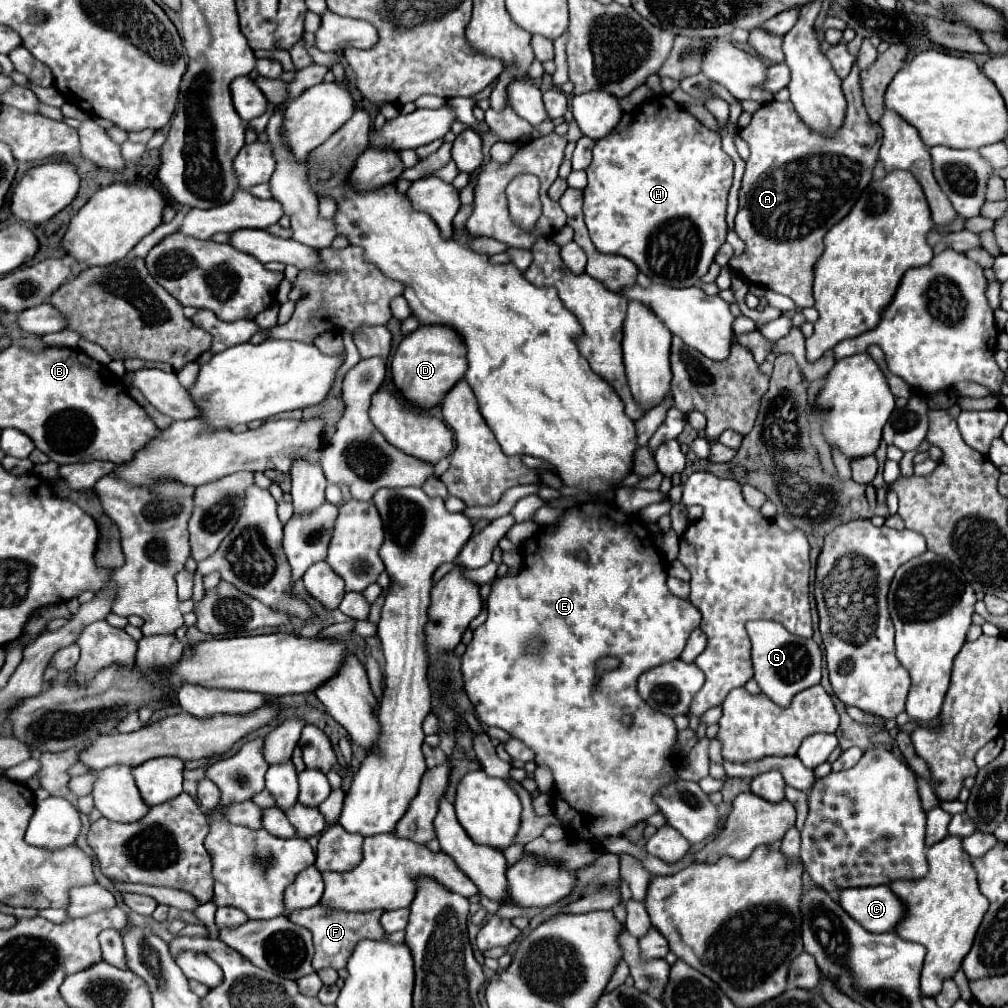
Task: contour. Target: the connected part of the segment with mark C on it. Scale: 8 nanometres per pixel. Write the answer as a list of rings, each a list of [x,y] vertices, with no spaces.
[[[887,886],[841,890],[839,904],[853,920],[857,920],[869,932],[893,930],[895,922],[899,922],[899,916],[903,916],[905,910],[905,906]]]

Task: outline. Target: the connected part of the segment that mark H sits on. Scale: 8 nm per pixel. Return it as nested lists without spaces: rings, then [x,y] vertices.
[[[647,100],[621,132],[611,132],[595,142],[593,162],[587,168],[589,184],[583,190],[583,214],[589,236],[599,252],[629,258],[651,282],[685,288],[695,286],[707,274],[717,250],[725,242],[725,208],[733,184],[733,160],[721,150],[721,136],[717,132],[705,128],[679,104],[669,102],[673,100]]]

